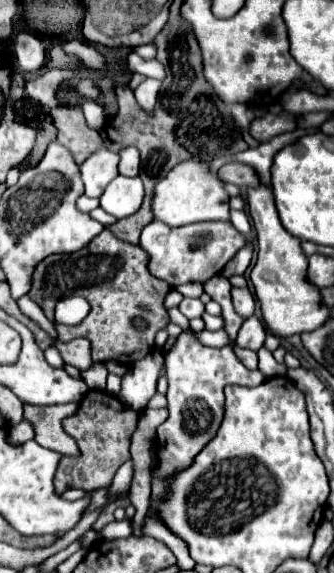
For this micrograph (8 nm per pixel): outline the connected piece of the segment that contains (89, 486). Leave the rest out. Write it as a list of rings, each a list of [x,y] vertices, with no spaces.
[[[89,391],[83,397],[83,401],[79,403],[77,413],[73,413],[67,419],[63,419],[63,429],[67,435],[75,437],[75,441],[79,445],[79,455],[61,457],[57,473],[55,473],[55,481],[53,481],[55,491],[63,493],[65,489],[75,487],[75,489],[83,489],[83,491],[91,493],[95,489],[109,487],[115,471],[129,459],[129,443],[131,443],[131,435],[137,427],[139,413],[123,404],[123,401],[119,401],[119,397],[115,397],[107,391]]]

